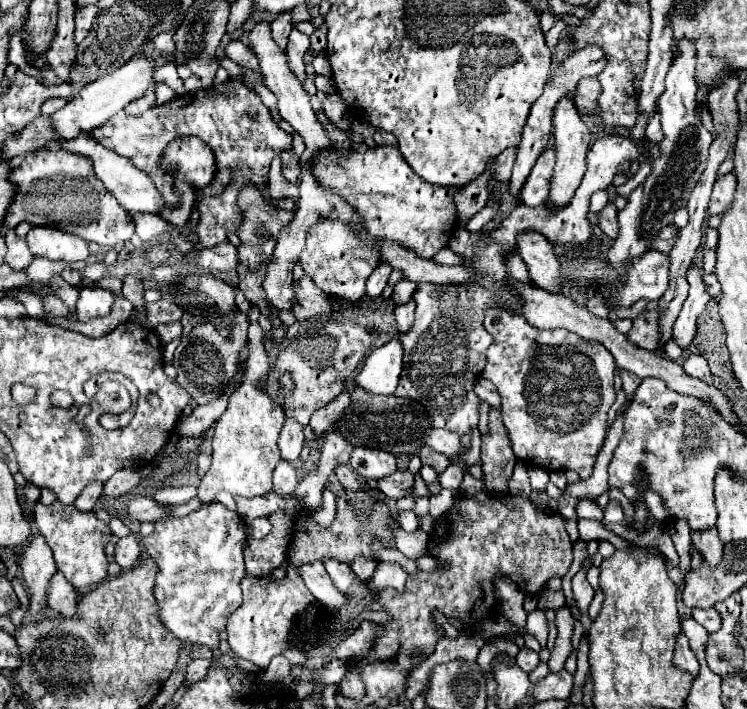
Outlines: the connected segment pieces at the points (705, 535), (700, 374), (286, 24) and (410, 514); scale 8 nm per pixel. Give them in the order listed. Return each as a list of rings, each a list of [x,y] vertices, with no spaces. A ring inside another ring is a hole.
[[[694,530],[692,532],[692,544],[704,554],[704,562],[720,562],[720,554],[724,548],[724,542],[718,538],[718,530]]]
[[[690,354],[684,362],[682,362],[682,368],[688,376],[694,376],[706,384],[712,384],[712,376],[710,376],[710,368],[708,368],[708,362],[700,356],[700,354]]]
[[[286,12],[286,14],[282,14],[282,16],[278,16],[272,24],[270,24],[270,28],[272,28],[272,40],[282,48],[282,50],[286,50],[286,44],[288,44],[288,36],[290,36],[290,30],[292,30],[292,26],[290,26],[290,12]]]
[[[404,510],[404,512],[400,512],[398,514],[398,522],[400,522],[400,526],[404,528],[404,530],[418,530],[418,518],[416,518],[416,514],[414,514],[414,510]]]

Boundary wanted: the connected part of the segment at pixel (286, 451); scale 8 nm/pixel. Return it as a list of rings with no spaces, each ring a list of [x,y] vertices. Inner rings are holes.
[[[286,418],[284,426],[280,430],[280,438],[278,438],[278,448],[282,452],[282,458],[286,462],[296,462],[300,458],[302,446],[304,446],[302,426],[296,426],[296,422],[292,422],[292,418]]]

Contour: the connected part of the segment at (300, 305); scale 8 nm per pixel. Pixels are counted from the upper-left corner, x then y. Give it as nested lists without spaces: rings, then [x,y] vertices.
[[[306,274],[294,282],[294,298],[292,298],[292,308],[290,312],[294,314],[294,318],[298,322],[316,318],[316,316],[330,316],[332,314],[332,306],[330,306],[330,298],[326,294],[320,294],[320,290],[316,290],[312,278],[308,278]]]

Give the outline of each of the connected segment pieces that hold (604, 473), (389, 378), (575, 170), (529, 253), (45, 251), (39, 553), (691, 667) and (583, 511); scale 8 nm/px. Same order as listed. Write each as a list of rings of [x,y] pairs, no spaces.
[[[622,416],[616,418],[614,426],[610,428],[610,434],[602,446],[602,450],[598,452],[598,458],[596,458],[596,464],[593,466],[592,478],[588,480],[582,480],[578,484],[574,484],[574,488],[570,488],[570,494],[574,496],[600,496],[602,492],[606,492],[610,488],[608,484],[608,464],[612,460],[612,454],[618,446],[618,440],[622,436],[622,430],[624,430],[624,420]]]
[[[398,338],[376,348],[364,360],[364,366],[356,374],[354,382],[370,394],[378,394],[378,396],[394,394],[402,372],[402,354],[404,350]]]
[[[572,96],[562,98],[554,110],[554,146],[556,146],[556,166],[554,166],[554,174],[550,178],[550,196],[546,206],[556,210],[556,208],[564,208],[568,204],[568,200],[572,198],[574,190],[580,186],[580,180],[584,176],[586,170],[586,152],[590,148],[592,142],[592,134],[588,130],[588,126],[584,124],[584,120],[580,118]]]
[[[524,230],[516,236],[516,252],[528,266],[528,272],[536,286],[558,294],[562,288],[562,266],[546,240],[536,230]]]
[[[36,226],[26,236],[32,256],[42,256],[48,260],[80,262],[88,258],[88,242],[76,238],[74,234],[62,232],[50,226]]]
[[[36,532],[32,536],[30,544],[24,546],[18,564],[22,570],[22,578],[28,586],[28,594],[30,594],[30,616],[40,618],[40,614],[46,608],[44,594],[48,590],[48,582],[52,574],[56,572],[52,550],[42,538],[42,534]]]
[[[678,634],[676,636],[676,648],[674,648],[674,658],[672,658],[672,664],[684,672],[688,672],[694,680],[698,678],[698,660],[694,656],[694,652],[690,650],[688,646],[688,638],[684,634]]]
[[[580,500],[580,504],[576,506],[576,514],[578,514],[578,518],[594,518],[594,520],[604,518],[602,508],[594,500]]]

